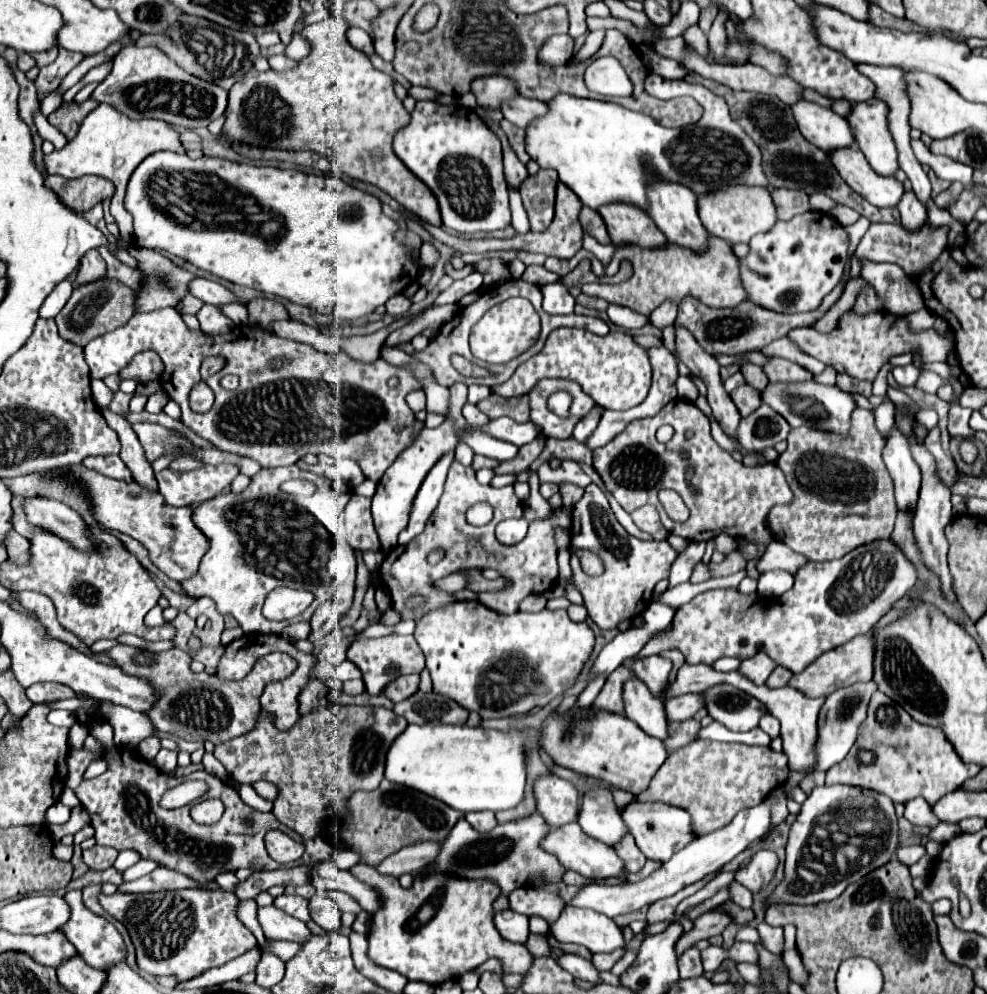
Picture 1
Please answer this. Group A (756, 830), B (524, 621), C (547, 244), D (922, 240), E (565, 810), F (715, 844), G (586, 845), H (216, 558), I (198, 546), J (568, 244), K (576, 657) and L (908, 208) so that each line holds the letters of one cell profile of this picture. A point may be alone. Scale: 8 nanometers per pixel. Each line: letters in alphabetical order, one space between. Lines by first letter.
A F
B K
C J
D
E
G
H
I
L

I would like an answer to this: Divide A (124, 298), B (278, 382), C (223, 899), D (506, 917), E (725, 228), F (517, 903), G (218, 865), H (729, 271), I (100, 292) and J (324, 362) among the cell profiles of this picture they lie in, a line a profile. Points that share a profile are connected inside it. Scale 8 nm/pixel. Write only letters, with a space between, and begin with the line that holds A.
A I
B J
C
D
E
F
G
H

